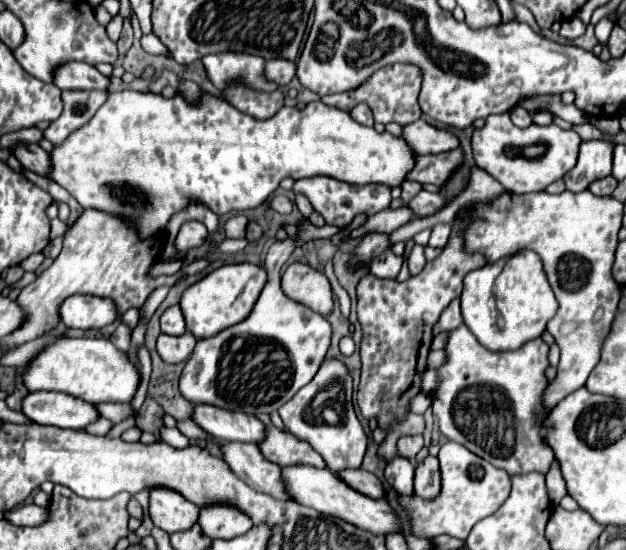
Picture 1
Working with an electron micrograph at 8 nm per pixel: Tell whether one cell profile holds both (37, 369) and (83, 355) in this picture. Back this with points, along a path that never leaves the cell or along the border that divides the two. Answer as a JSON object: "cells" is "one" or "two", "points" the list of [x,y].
{"cells":"one","points":[[46,366],[67,352]]}

